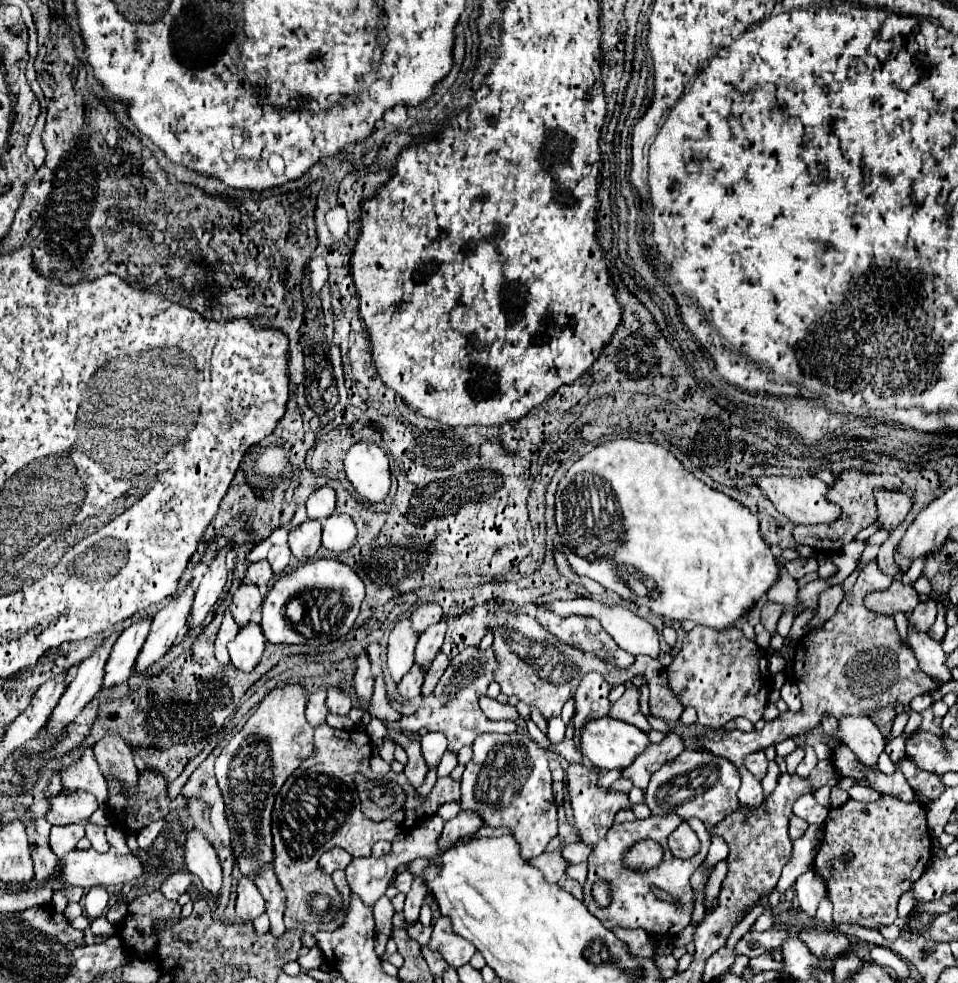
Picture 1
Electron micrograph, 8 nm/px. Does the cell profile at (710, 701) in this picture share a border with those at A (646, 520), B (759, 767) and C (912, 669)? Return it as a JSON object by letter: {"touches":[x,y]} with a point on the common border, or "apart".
{"A":{"touches":[716,630]},"B":"apart","C":{"touches":[716,730]}}

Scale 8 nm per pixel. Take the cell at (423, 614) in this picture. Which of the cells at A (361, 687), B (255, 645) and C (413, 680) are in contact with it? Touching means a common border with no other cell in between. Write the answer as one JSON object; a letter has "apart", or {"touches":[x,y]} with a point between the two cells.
{"A":"apart","B":"apart","C":"apart"}

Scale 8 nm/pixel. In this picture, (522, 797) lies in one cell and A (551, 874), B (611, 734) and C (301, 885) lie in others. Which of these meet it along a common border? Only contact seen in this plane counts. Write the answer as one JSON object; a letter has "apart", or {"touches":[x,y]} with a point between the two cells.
{"A":{"touches":[536,856]},"B":"apart","C":{"touches":[460,791]}}

